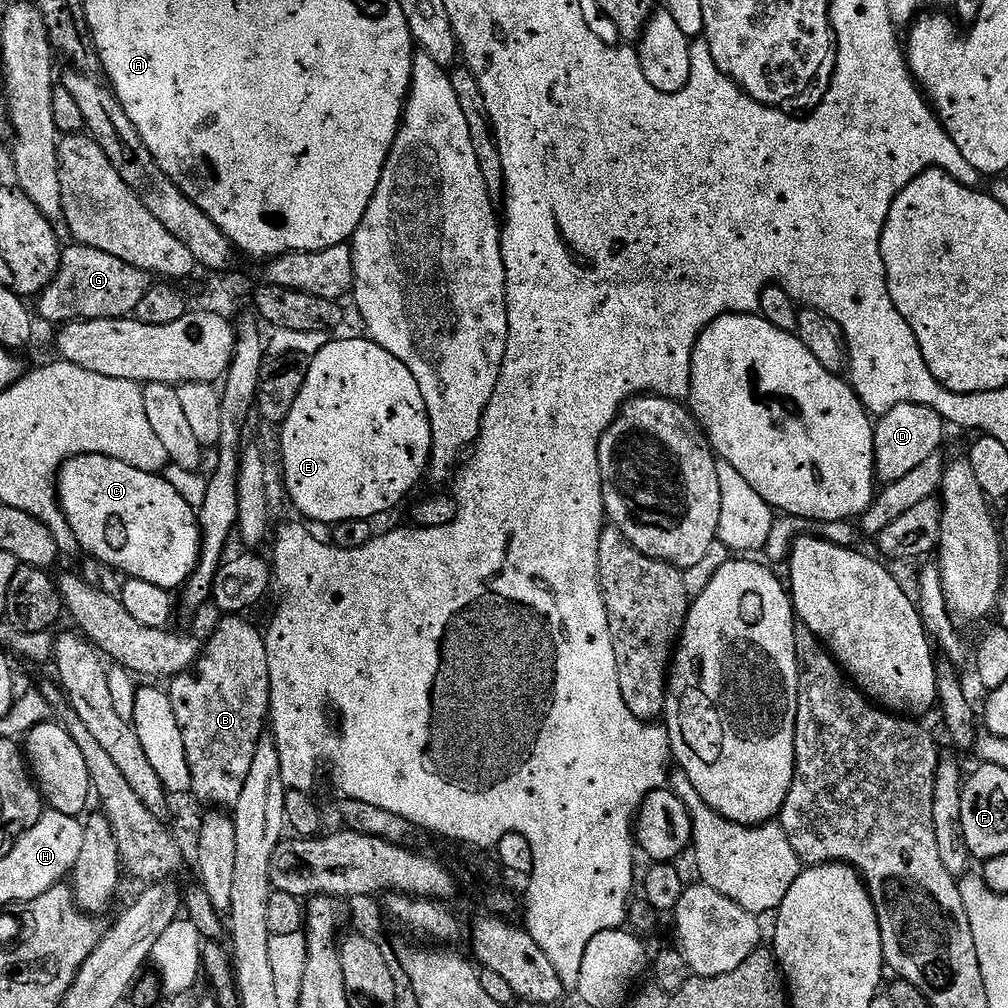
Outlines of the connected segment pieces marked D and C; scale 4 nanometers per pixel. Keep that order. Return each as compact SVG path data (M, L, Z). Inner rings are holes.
M921 404L894 406L885 416L874 424L874 458L876 459L876 478L881 485L898 482L898 478L910 474L917 466L922 466L926 458L941 451L946 422L934 410Z
M102 454L75 456L66 461L56 477L56 495L60 509L74 530L81 549L96 560L125 572L128 578L154 583L167 590L180 590L188 583L200 560L200 521L197 509L191 508L163 475L138 470Z

